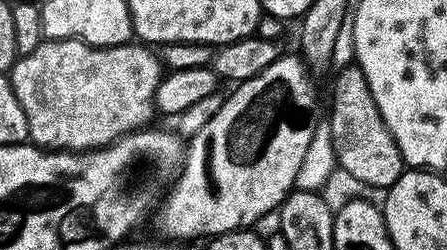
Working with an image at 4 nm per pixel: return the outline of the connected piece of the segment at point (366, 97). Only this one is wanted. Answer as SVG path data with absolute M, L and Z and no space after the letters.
M358 65L344 66L335 79L335 100L331 103L331 132L329 138L335 147L336 164L347 175L352 175L359 183L367 187L380 187L386 189L392 187L401 178L405 170L405 164L397 141L393 133L385 125L381 117L381 109L377 109L377 101L373 101L373 93L369 89L369 81L365 81L363 71Z

